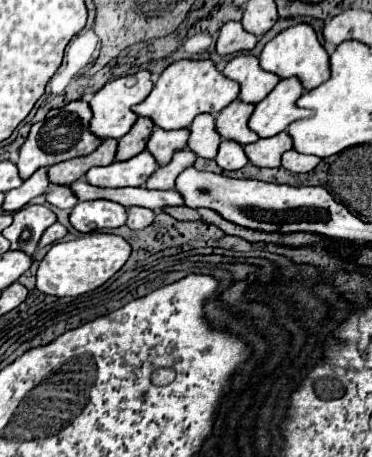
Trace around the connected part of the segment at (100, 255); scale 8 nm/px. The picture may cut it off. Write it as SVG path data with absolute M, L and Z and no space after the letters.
M89 232L73 240L57 242L45 254L37 270L37 286L51 296L79 296L105 284L129 258L131 244L117 234Z

